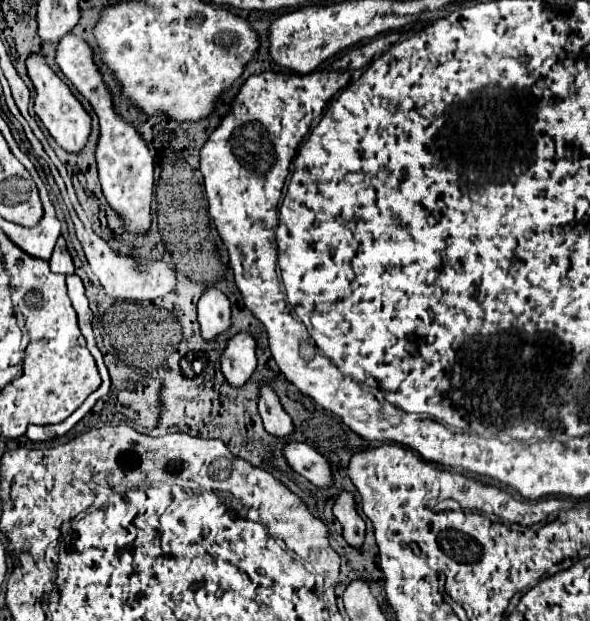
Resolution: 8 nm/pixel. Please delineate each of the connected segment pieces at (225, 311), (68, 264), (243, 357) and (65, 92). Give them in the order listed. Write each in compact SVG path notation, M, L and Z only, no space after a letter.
M204 289L198 301L198 321L202 325L202 337L208 341L230 327L230 301L220 289Z
M60 237L56 247L54 247L54 253L50 257L50 269L52 273L62 273L62 275L72 275L74 273L74 265L72 265L72 257L66 249L66 241Z
M240 331L232 335L222 353L222 373L232 387L242 387L256 369L256 339Z
M32 53L26 59L26 69L28 69L28 77L32 79L36 97L34 97L34 111L36 115L42 119L44 127L48 129L48 133L56 139L56 143L70 151L70 153L78 153L90 135L90 127L92 127L92 119L90 115L84 111L82 103L72 95L70 87L48 67L46 57L42 53Z

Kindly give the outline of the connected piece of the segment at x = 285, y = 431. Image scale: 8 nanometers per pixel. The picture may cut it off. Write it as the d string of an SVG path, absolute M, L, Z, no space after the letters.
M266 383L260 387L260 393L258 393L258 411L260 411L262 419L264 419L264 429L268 433L272 433L276 437L292 435L292 431L294 431L292 419L282 409L276 391Z

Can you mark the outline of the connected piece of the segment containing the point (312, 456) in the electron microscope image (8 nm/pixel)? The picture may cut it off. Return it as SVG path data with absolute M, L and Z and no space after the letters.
M288 441L282 447L282 455L286 457L288 465L296 473L306 477L314 485L324 487L324 485L332 483L332 471L330 471L328 459L322 457L314 447L300 443L300 441Z

